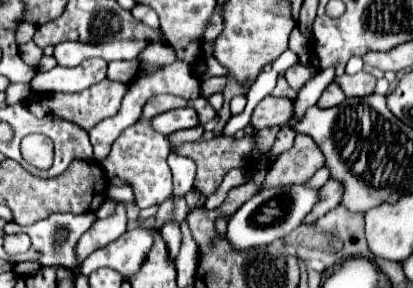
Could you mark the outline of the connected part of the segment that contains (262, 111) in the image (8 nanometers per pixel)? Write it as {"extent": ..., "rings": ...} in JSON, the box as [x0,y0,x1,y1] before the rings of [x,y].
{"extent":[250,96,293,131],"rings":[[[266,96],[254,109],[250,124],[259,131],[269,126],[285,124],[293,114],[293,104],[287,98]]]}

